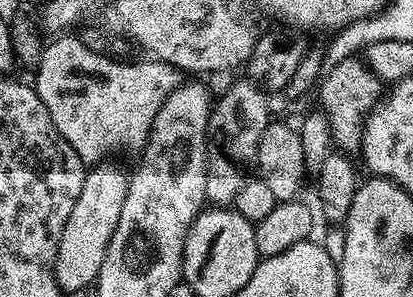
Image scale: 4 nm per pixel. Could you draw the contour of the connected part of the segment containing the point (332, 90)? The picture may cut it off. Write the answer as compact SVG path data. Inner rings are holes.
M353 55L342 59L342 63L327 70L319 82L319 89L319 108L328 116L333 146L345 155L359 154L360 134L364 127L364 119L375 105L380 104L382 94L386 89L385 82L374 76L359 56Z

